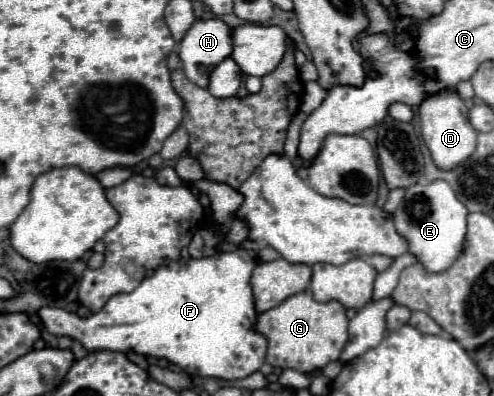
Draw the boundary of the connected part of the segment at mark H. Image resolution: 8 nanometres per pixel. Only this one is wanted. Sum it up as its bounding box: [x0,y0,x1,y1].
[180,17,230,87]

